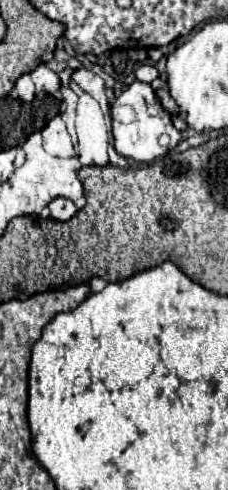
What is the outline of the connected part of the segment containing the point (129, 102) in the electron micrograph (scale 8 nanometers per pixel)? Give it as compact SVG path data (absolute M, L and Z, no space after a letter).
M133 81L111 105L111 117L113 117L115 151L139 163L151 163L153 159L163 157L169 149L173 149L183 139L181 133L173 127L171 115L163 109L149 83Z

